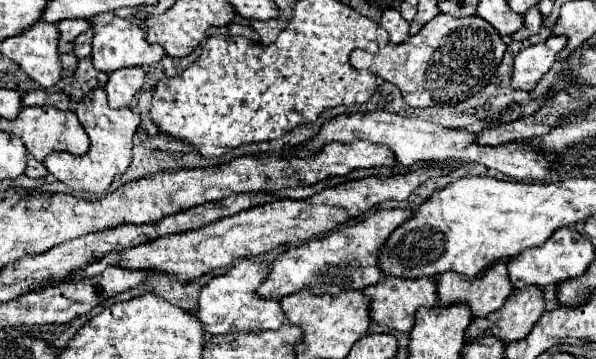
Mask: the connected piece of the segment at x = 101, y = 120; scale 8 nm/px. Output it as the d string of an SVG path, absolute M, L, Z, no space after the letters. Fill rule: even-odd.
M95 89L89 97L75 105L75 115L79 117L85 133L91 139L91 147L85 155L71 155L71 153L51 153L45 157L45 167L49 173L65 183L75 191L89 191L89 193L105 193L107 187L113 183L115 177L123 175L131 163L131 149L133 149L133 135L141 123L139 113L123 107L111 109L107 105L107 97L103 89Z

